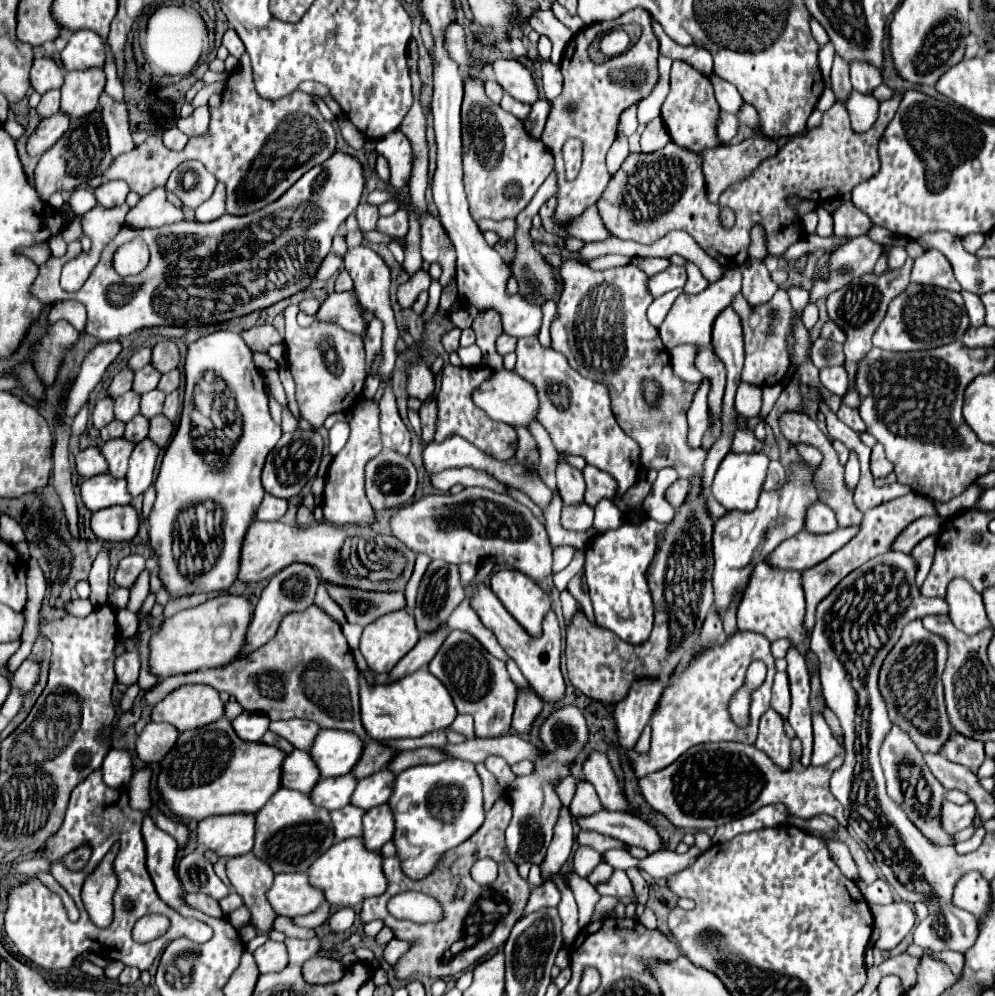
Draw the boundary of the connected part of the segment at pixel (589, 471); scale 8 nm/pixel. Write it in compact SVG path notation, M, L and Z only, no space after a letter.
M586 466L582 470L584 480L586 480L586 502L590 506L596 506L600 498L612 498L616 494L616 480L608 476L606 472L600 472L598 468Z

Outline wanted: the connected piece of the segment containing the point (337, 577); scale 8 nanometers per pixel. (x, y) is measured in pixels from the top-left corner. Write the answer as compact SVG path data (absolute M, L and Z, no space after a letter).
M386 512L376 514L378 522L372 526L348 526L336 528L328 522L314 522L308 528L288 526L284 522L254 522L246 534L240 574L242 582L262 582L292 562L306 562L320 570L320 576L328 584L340 584L344 588L364 588L366 592L404 592L416 554L396 540L386 530Z

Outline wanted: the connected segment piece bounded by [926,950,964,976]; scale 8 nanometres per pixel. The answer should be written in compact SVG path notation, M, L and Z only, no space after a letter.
M926 950L926 954L936 956L936 960L944 960L944 964L948 964L952 968L954 976L958 976L960 970L962 970L962 966L964 966L964 956L958 954L958 952L928 952Z

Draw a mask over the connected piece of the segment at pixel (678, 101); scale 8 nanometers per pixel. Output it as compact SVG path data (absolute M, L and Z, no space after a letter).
M674 62L670 74L670 94L662 106L662 118L670 132L672 142L696 154L700 154L704 148L718 146L720 144L716 138L718 114L720 114L720 106L714 98L714 90L708 78L686 62Z

